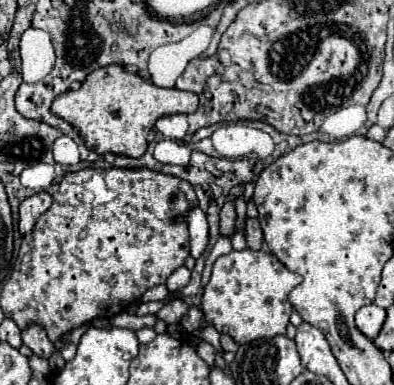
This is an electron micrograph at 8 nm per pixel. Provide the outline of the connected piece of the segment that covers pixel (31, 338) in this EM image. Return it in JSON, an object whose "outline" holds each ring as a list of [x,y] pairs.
{"outline":[[[32,322],[30,326],[26,326],[22,330],[22,340],[34,354],[38,354],[42,358],[50,358],[50,354],[54,352],[54,344],[48,340],[44,326],[40,326],[40,324]]]}

